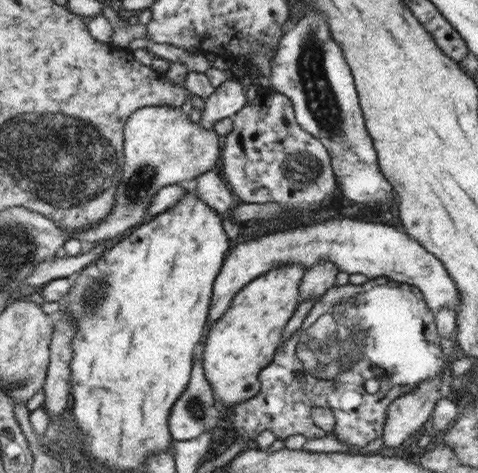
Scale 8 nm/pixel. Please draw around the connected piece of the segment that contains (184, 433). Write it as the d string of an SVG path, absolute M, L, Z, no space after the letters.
M199 349L195 352L190 372L191 382L187 381L183 398L179 398L179 402L170 408L172 440L192 440L203 432L209 432L219 420L213 402L214 391L203 374L200 355Z

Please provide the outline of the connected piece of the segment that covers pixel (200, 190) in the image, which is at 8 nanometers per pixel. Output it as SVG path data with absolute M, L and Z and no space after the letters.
M208 170L194 179L195 189L193 193L203 202L206 202L207 206L213 207L219 214L226 214L235 207L231 192L217 178L215 170Z

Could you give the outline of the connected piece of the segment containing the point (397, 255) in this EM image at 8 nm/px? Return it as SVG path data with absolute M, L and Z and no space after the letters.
M348 218L326 219L323 222L311 224L307 226L296 226L283 232L262 235L255 239L237 243L231 249L231 258L227 258L227 266L223 266L223 274L219 274L219 278L214 278L215 294L211 294L211 314L207 318L207 332L213 323L223 318L227 310L230 309L235 295L239 294L240 290L257 278L260 274L266 273L279 265L289 263L297 263L303 265L305 269L317 265L319 261L331 261L338 266L339 271L347 272L347 274L362 274L370 280L384 280L406 282L408 285L415 286L417 290L422 291L423 298L426 299L426 304L431 308L431 311L439 311L440 309L451 309L457 312L459 305L458 287L455 286L454 279L450 277L442 262L435 258L430 251L422 247L414 239L409 238L405 231L398 225L393 223L373 223L365 221L357 221Z

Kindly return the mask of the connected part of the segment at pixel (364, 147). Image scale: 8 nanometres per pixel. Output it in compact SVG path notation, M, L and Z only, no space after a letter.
M305 12L303 18L282 36L270 60L267 86L290 100L298 125L326 147L343 198L366 207L384 204L395 207L393 187L378 166L377 152L365 127L350 70L341 58L339 46L329 38L327 24L317 12Z

